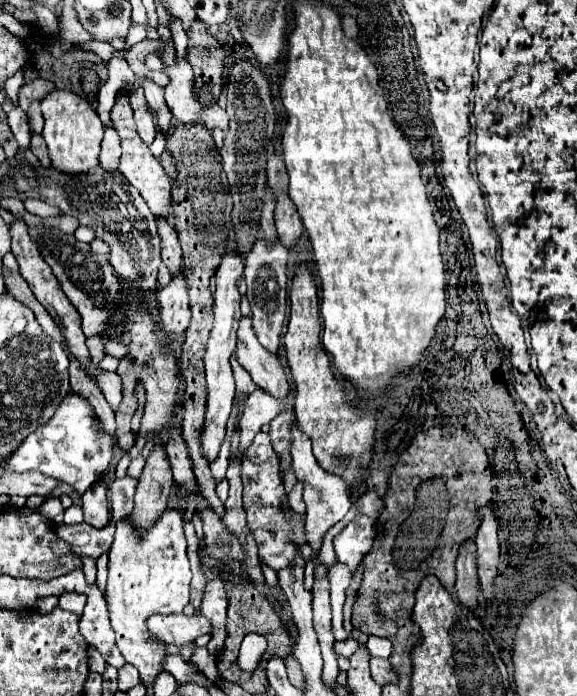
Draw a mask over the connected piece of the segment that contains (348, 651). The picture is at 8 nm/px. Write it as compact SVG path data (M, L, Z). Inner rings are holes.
M355 639L335 641L333 649L335 649L335 653L337 653L337 655L341 655L341 657L351 657L351 655L359 649L359 641L355 641Z

